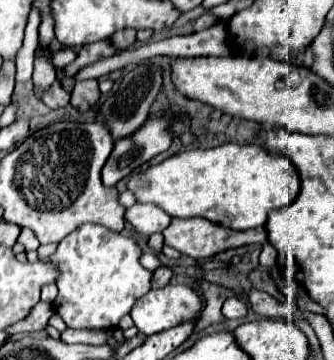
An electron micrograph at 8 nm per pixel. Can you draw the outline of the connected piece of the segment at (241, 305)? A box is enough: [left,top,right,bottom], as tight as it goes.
[222,297,248,319]

